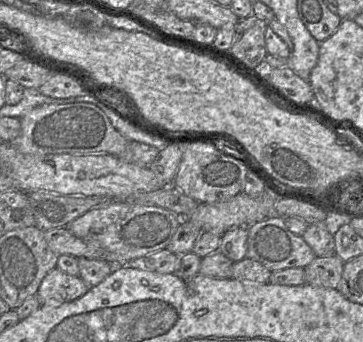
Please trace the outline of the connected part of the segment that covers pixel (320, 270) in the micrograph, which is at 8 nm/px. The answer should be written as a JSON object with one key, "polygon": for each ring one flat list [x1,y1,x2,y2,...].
{"polygon":[[337,256,315,257,304,269,304,283,316,287,337,289,344,262]]}

